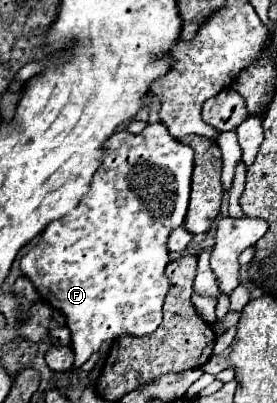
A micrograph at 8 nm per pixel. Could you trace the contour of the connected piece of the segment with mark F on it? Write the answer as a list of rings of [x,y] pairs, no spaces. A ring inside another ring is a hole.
[[[163,123],[147,125],[137,135],[117,131],[105,143],[105,149],[107,155],[81,203],[73,213],[49,223],[37,245],[21,259],[21,273],[33,281],[41,299],[65,315],[71,329],[75,367],[81,367],[105,341],[113,341],[119,335],[143,337],[159,327],[161,307],[169,289],[169,281],[163,275],[169,263],[167,237],[183,225],[189,205],[193,149],[171,137]]]

